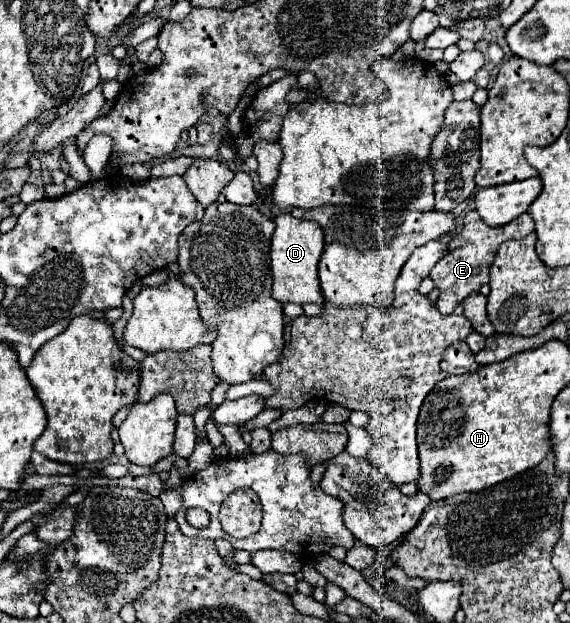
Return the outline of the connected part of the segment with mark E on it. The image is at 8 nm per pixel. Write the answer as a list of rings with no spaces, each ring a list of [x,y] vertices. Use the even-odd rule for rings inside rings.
[[[469,212],[465,216],[465,224],[463,224],[463,230],[459,234],[463,234],[461,238],[453,238],[449,248],[447,248],[447,254],[433,266],[431,270],[431,278],[435,282],[435,286],[447,294],[451,294],[453,298],[457,300],[439,300],[437,302],[437,308],[439,312],[445,312],[445,314],[451,314],[453,312],[453,306],[461,300],[465,300],[465,296],[469,296],[471,292],[479,292],[481,284],[489,282],[489,266],[491,266],[491,260],[497,252],[497,248],[501,246],[501,242],[505,240],[513,240],[513,238],[523,238],[527,234],[531,234],[535,230],[535,224],[531,220],[529,214],[523,214],[519,218],[515,218],[513,222],[509,224],[503,224],[503,226],[487,226],[483,224],[483,220],[479,218],[477,212]]]

